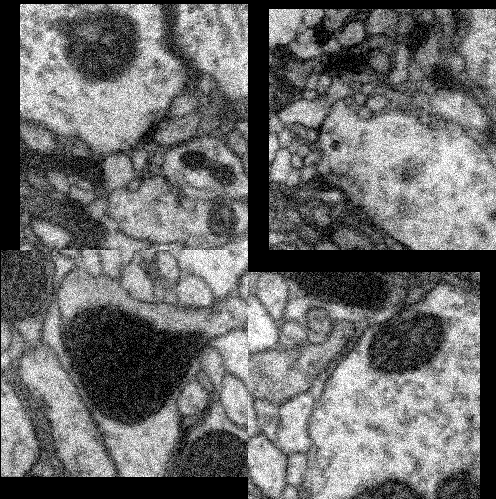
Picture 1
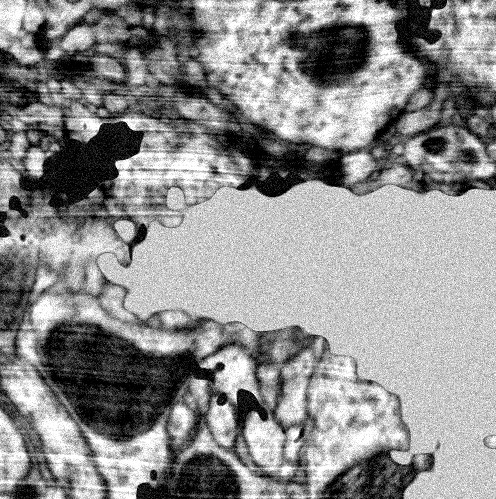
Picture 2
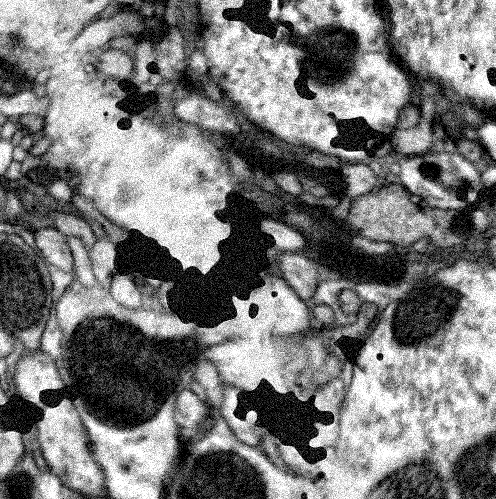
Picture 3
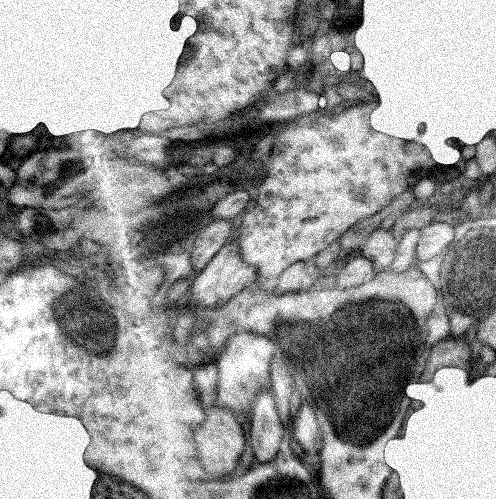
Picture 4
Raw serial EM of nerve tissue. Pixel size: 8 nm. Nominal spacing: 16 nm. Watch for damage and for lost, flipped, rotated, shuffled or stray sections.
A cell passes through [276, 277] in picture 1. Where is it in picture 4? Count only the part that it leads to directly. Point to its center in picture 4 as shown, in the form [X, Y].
[213, 237]

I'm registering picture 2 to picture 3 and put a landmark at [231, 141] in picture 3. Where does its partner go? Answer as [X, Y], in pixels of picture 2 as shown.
[237, 141]

